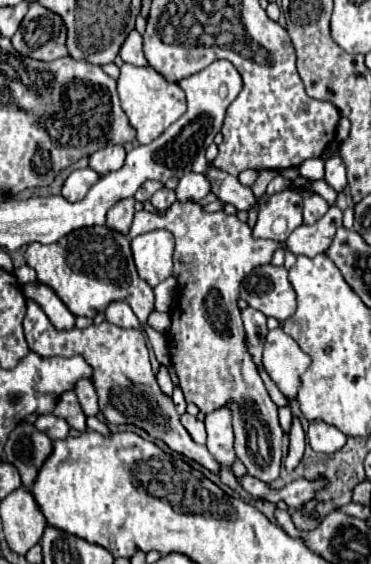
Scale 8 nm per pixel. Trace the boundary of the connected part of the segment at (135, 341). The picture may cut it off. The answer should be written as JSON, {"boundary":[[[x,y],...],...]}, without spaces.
{"boundary":[[[28,301],[28,311],[24,317],[24,333],[26,343],[30,351],[38,353],[40,357],[74,357],[82,355],[88,365],[92,367],[94,375],[94,389],[98,393],[98,405],[100,413],[110,425],[122,425],[132,423],[140,429],[144,429],[150,437],[164,441],[172,451],[186,455],[188,459],[194,459],[202,467],[206,467],[212,473],[220,473],[220,463],[208,453],[204,445],[196,445],[184,425],[180,423],[180,415],[174,409],[172,397],[164,395],[154,371],[150,367],[148,359],[148,347],[146,347],[146,335],[140,329],[122,329],[108,321],[100,325],[90,325],[86,329],[70,329],[70,331],[58,331],[46,313],[34,303]]]}

